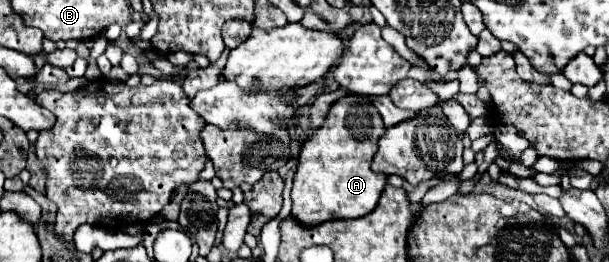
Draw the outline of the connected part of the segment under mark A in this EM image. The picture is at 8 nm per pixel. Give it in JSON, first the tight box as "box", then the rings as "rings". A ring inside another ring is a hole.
{"box":[293,94,387,226],"rings":[[[347,94],[347,98],[341,98],[331,106],[323,126],[313,130],[313,136],[305,142],[301,156],[299,156],[299,166],[293,178],[293,216],[305,224],[305,226],[315,226],[327,220],[337,220],[337,218],[361,218],[369,214],[377,202],[379,196],[387,184],[387,178],[383,174],[375,174],[371,170],[371,158],[377,152],[377,142],[385,134],[383,120],[379,118],[379,112],[373,106],[373,98],[363,98],[361,94]]]}

